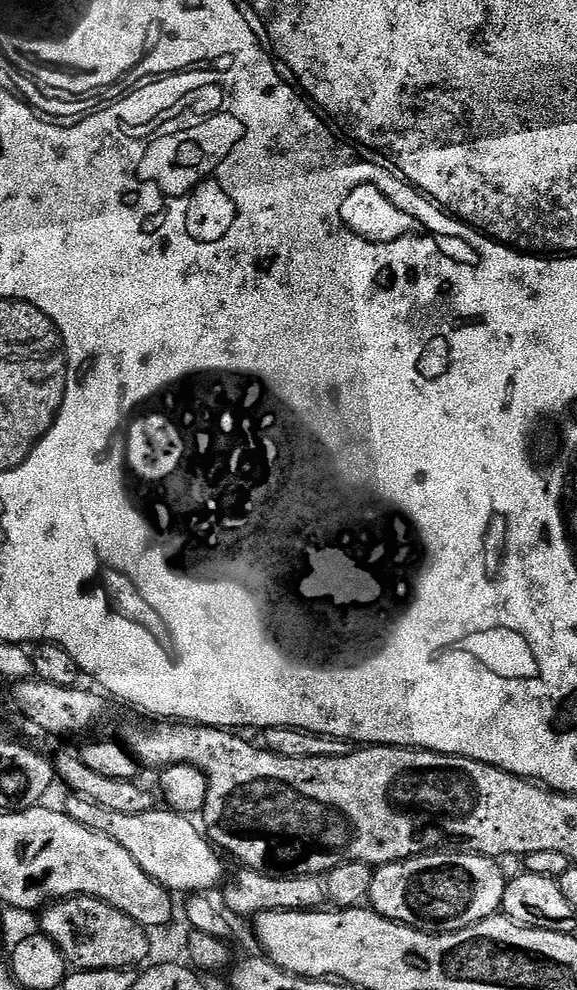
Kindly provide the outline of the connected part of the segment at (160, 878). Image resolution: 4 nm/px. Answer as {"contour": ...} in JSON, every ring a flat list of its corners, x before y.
{"contour":[[69,795,67,799,68,801,62,804,62,811,71,820,86,826,91,832,106,834,110,838,110,842,118,842,118,846,122,846,122,850,126,850,126,854,130,854,130,858,134,858,134,862,138,862,138,866,142,866,142,870,146,870,148,877,155,884,161,884,167,888,169,893,208,894,211,893,211,888,216,888,219,884,221,887,226,876,224,864,220,861,222,859,221,853,217,851,212,841,197,825,197,829,192,825,193,821,189,817,165,810,160,806,153,808,151,812,143,812,142,814,118,814,111,810,102,810,102,806,94,806,94,802,86,802,78,796]]}

